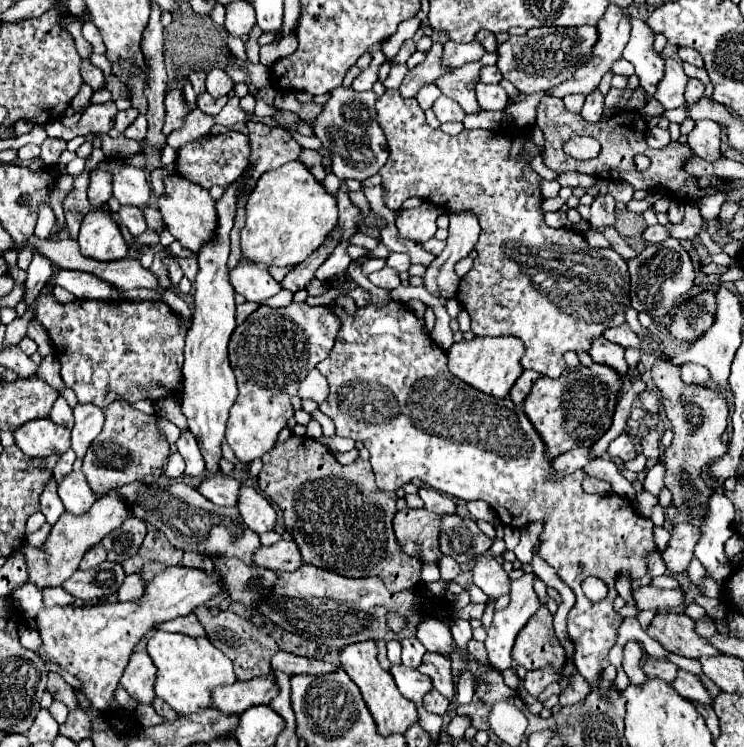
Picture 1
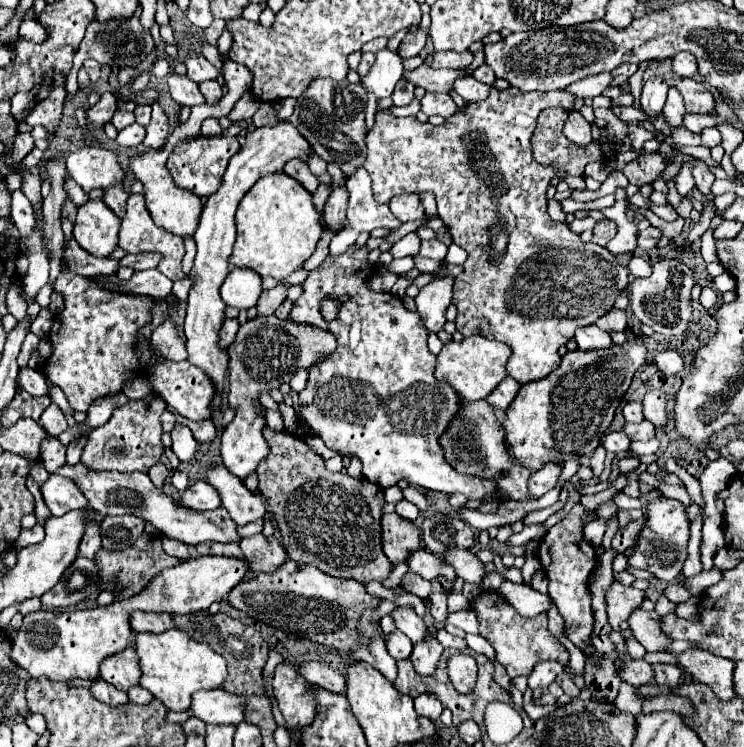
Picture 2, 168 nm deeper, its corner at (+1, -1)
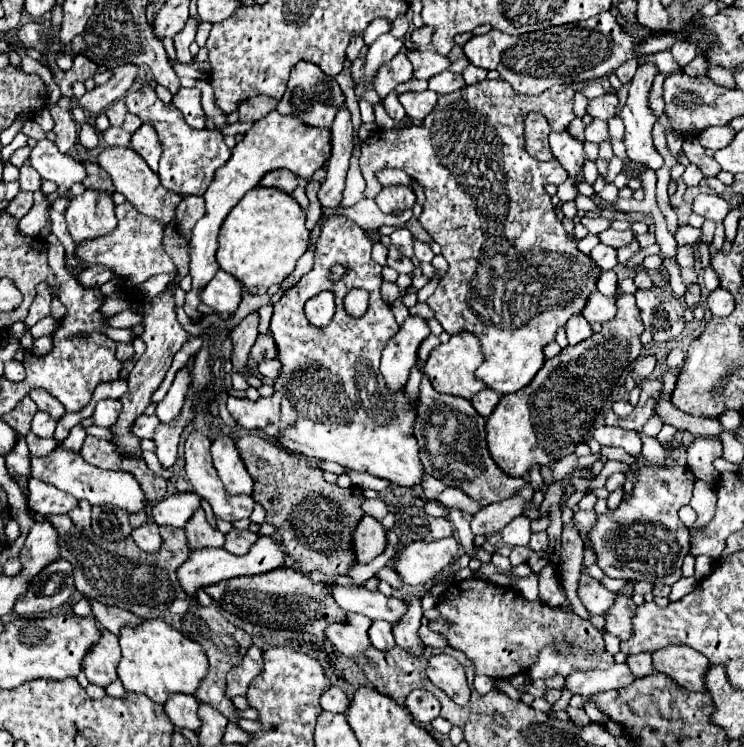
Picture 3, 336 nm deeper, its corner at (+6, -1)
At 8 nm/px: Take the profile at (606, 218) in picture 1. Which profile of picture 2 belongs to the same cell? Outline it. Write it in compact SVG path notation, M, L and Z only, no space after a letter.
M601 220L601 222L597 222L595 224L595 228L593 228L593 242L595 244L599 244L599 246L605 246L613 236L615 236L615 232L617 232L617 226L615 226L615 222L613 220Z

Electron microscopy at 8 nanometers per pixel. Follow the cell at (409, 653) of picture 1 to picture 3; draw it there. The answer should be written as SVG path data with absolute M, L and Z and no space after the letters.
M372 622L368 636L370 636L372 646L382 652L388 652L388 648L396 646L394 636L392 636L392 626L388 622Z

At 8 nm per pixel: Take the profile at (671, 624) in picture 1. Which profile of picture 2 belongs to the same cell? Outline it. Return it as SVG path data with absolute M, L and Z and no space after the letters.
M635 608L627 622L633 636L645 646L647 652L661 652L669 646L671 640L665 640L665 634L661 632L659 614L655 610L645 612L641 608Z

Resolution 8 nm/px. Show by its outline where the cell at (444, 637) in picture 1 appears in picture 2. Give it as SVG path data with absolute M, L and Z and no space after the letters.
M409 606L403 608L395 608L391 612L391 618L395 622L395 626L411 640L411 642L421 642L421 638L427 634L427 626L423 622L421 616L417 616L417 612Z

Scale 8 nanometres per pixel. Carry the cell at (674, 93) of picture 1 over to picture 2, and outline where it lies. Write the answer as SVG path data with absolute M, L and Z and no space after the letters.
M673 86L669 88L669 96L667 96L667 104L665 104L663 116L665 116L669 126L681 126L683 124L683 116L685 116L683 98L677 92L677 88L673 88Z

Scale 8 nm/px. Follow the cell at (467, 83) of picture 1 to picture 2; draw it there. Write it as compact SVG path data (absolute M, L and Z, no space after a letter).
M421 64L415 70L405 70L403 72L403 80L421 86L429 92L451 92L453 88L453 80L457 80L457 76L465 76L465 72L453 72L453 70L435 70L429 68L427 64Z

